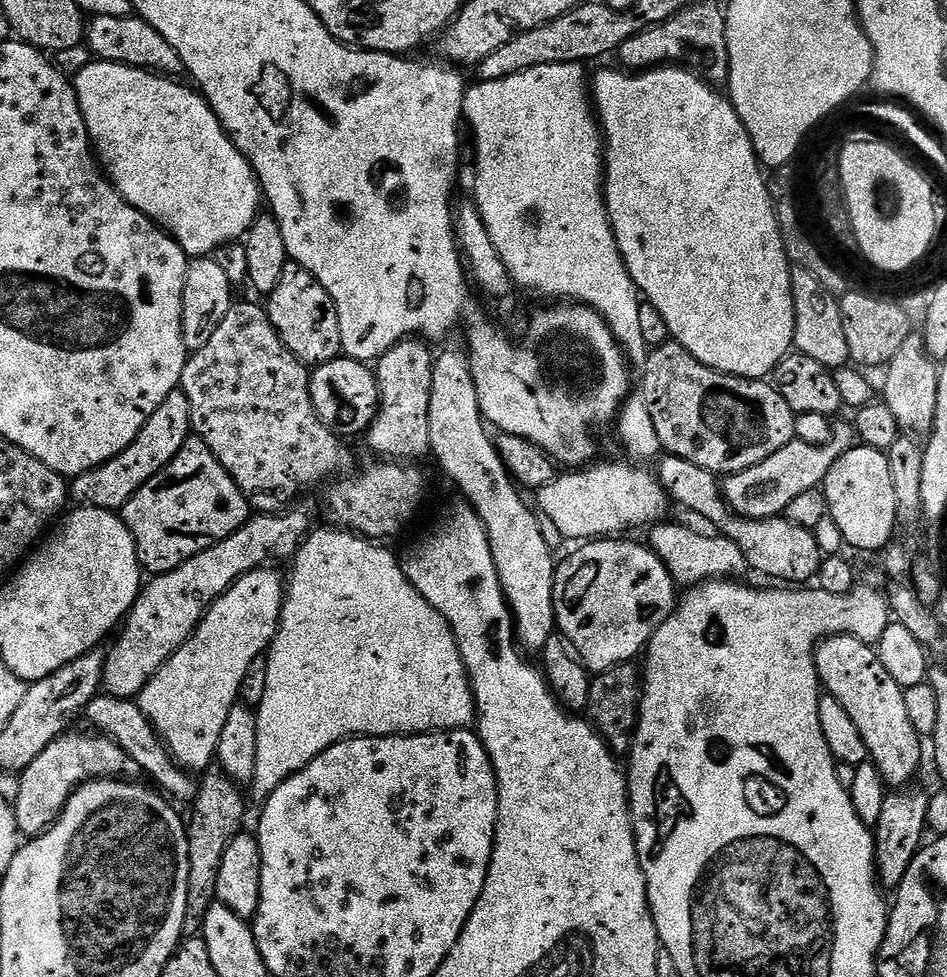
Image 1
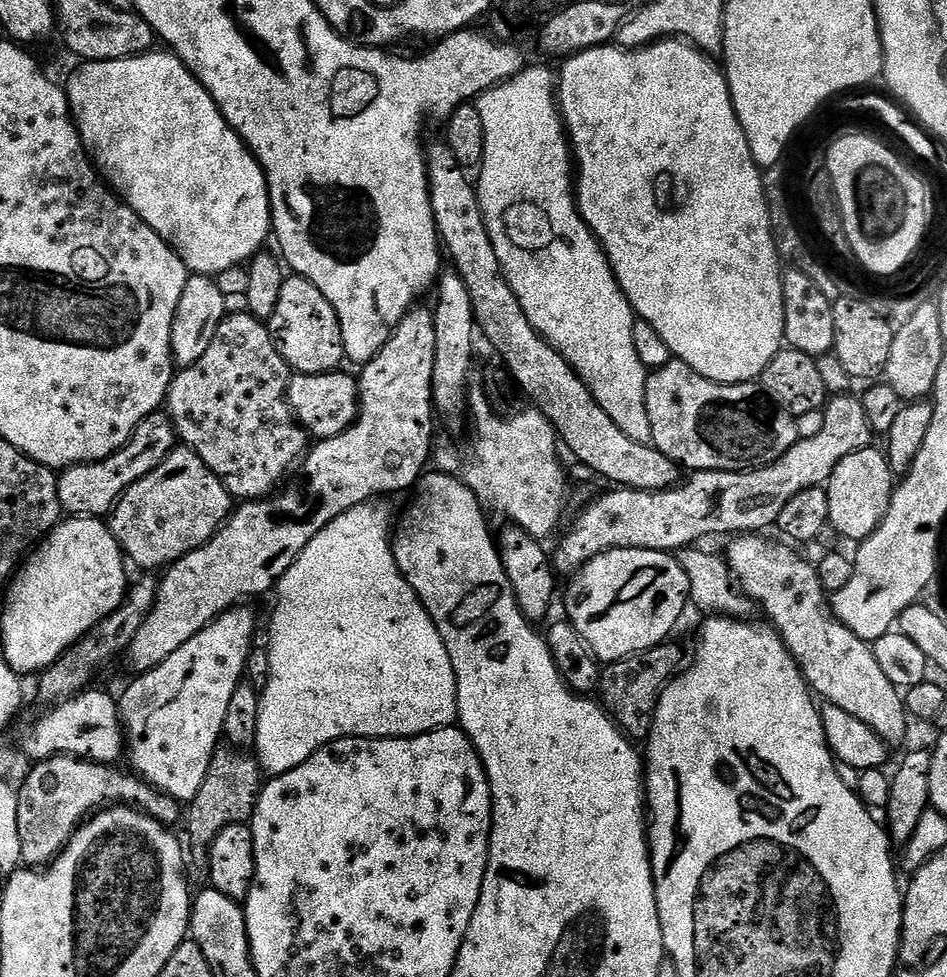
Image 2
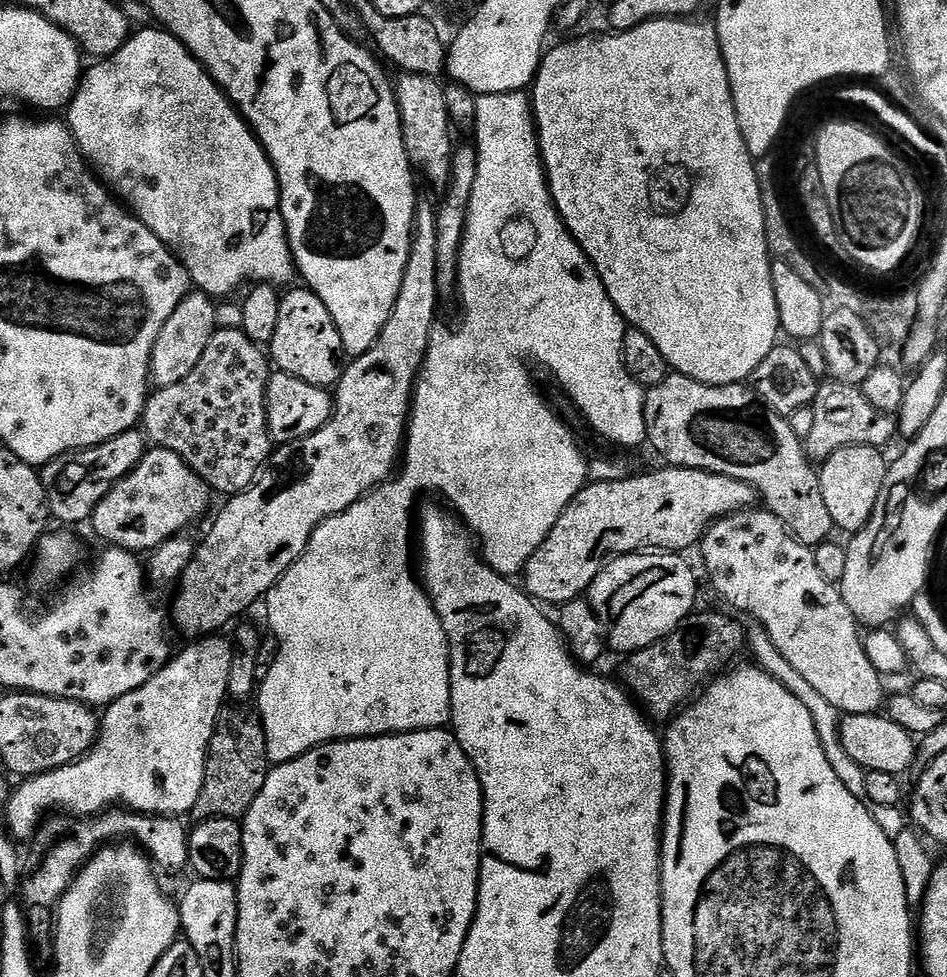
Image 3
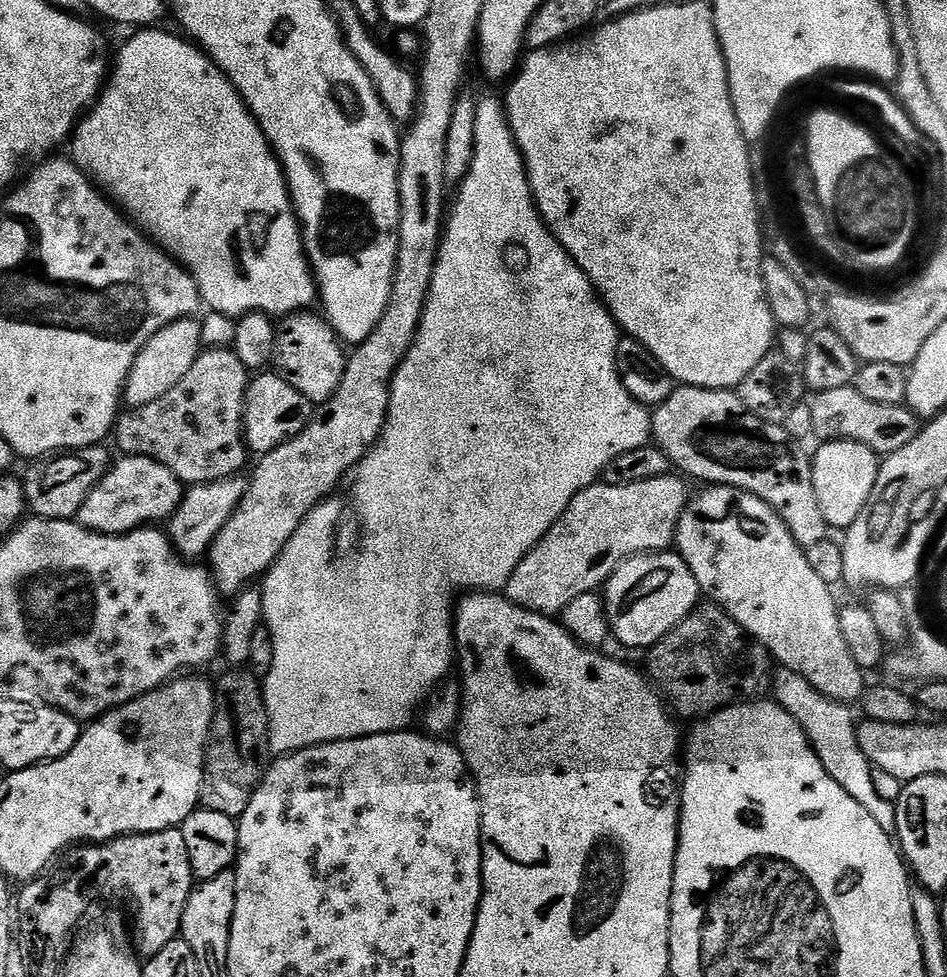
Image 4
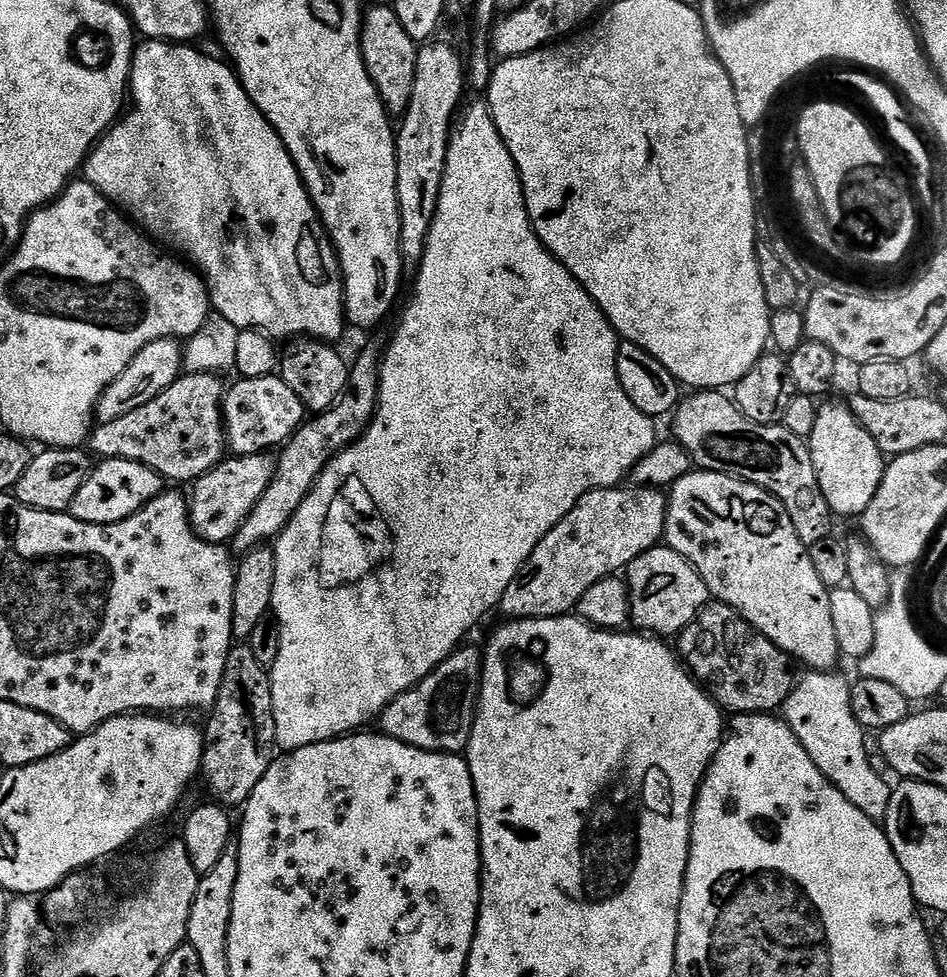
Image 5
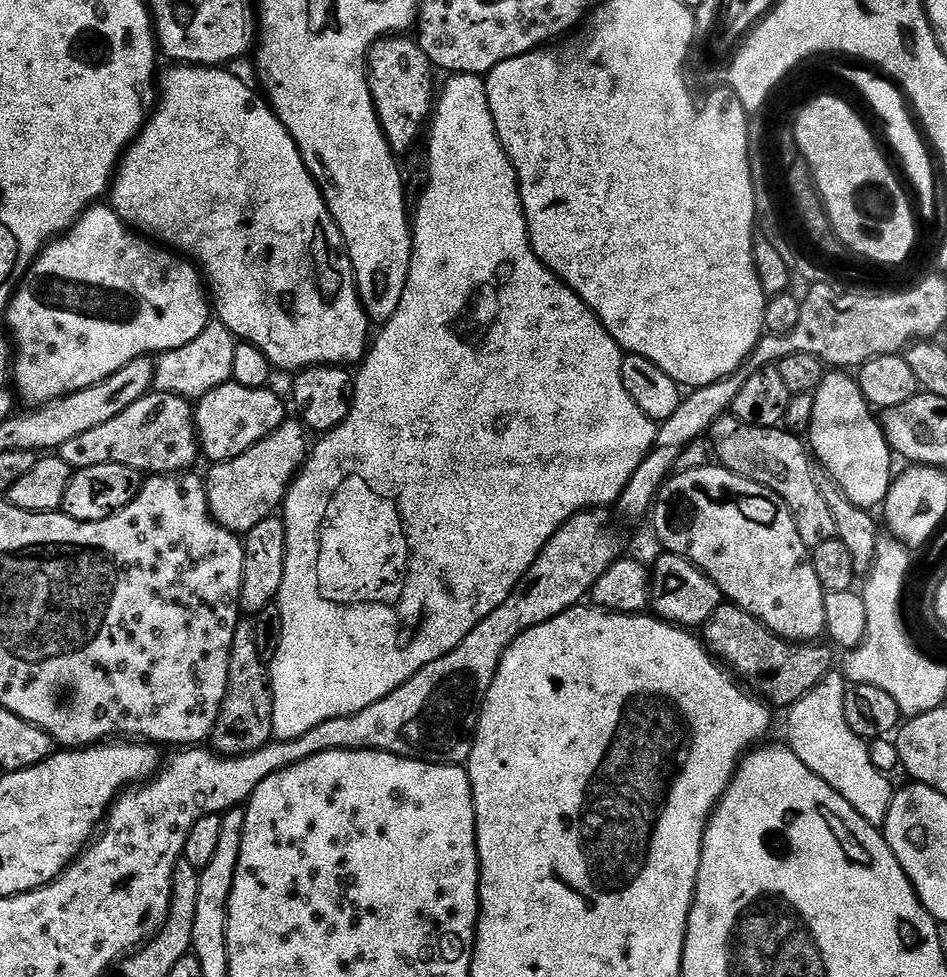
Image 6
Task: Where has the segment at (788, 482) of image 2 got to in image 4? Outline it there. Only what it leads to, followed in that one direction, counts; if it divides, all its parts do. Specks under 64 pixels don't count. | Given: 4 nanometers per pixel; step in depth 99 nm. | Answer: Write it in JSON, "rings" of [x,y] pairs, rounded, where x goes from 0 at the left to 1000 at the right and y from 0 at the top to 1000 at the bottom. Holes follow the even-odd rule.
{"rings":[[[902,395],[868,399],[855,409],[855,424],[860,427],[860,443],[867,451],[901,450],[919,456],[925,466],[932,469],[952,461],[970,444],[974,437],[973,427],[967,426],[955,414],[930,416],[928,411],[919,411],[911,403],[906,403]],[[704,485],[686,489],[684,492],[665,493],[663,496],[630,493],[615,502],[604,511],[593,530],[589,530],[586,538],[576,547],[572,555],[568,555],[568,559],[564,559],[564,563],[560,563],[555,571],[551,571],[547,583],[543,583],[536,597],[536,613],[561,626],[586,632],[593,624],[598,624],[598,620],[602,620],[606,612],[630,605],[641,598],[647,583],[666,569],[709,562],[714,551],[714,539],[729,511],[729,503],[727,504],[721,493],[723,494],[717,486]]]}

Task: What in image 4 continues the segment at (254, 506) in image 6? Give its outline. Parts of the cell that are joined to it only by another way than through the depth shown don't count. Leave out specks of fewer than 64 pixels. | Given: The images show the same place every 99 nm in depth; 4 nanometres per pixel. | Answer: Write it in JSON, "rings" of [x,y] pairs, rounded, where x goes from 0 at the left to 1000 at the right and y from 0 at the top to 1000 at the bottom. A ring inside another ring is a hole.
{"rings":[[[251,486],[221,495],[204,495],[195,503],[185,526],[175,536],[178,553],[195,574],[207,575],[219,570],[230,547],[234,547],[239,534],[243,534],[243,530],[251,522],[262,494],[257,486]]]}

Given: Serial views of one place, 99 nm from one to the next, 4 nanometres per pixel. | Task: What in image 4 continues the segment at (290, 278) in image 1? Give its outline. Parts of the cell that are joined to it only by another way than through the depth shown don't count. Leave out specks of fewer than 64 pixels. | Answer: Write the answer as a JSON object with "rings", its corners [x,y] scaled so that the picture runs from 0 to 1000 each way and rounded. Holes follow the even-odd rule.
{"rings":[[[329,317],[309,319],[307,323],[299,324],[295,329],[291,338],[289,377],[302,391],[306,391],[306,395],[310,395],[310,399],[315,399],[315,403],[319,403],[331,416],[341,416],[359,398],[359,392],[367,374],[367,364],[365,363],[364,353],[355,342],[355,337],[346,331],[341,322],[335,321],[333,323],[332,320],[333,318]]]}

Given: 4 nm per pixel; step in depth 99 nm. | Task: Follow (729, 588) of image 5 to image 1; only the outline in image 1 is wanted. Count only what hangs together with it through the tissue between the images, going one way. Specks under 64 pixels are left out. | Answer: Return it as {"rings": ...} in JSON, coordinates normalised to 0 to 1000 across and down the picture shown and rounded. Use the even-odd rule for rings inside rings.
{"rings":[[[876,651],[867,655],[862,664],[862,689],[866,692],[869,707],[879,712],[898,731],[902,743],[906,743],[906,751],[910,751],[910,759],[914,759],[917,778],[927,787],[935,803],[942,809],[954,808],[960,803],[971,786],[971,754],[961,739],[961,731],[957,727],[955,705],[936,690],[936,682],[931,682],[928,666],[920,658],[901,651]]]}

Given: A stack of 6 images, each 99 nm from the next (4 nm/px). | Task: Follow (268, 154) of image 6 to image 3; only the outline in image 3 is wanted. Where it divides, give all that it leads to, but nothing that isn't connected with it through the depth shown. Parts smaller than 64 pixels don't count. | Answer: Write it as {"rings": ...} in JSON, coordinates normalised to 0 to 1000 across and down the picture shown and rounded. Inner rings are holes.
{"rings":[[[152,27],[140,32],[129,47],[129,51],[113,59],[102,60],[98,66],[101,67],[94,74],[92,71],[86,77],[82,92],[70,112],[72,132],[75,133],[84,157],[93,165],[98,177],[130,206],[139,220],[145,221],[181,256],[183,262],[199,277],[200,288],[210,298],[225,305],[244,304],[246,302],[244,299],[248,295],[256,294],[261,287],[288,293],[307,292],[314,281],[313,268],[308,264],[308,257],[304,251],[304,241],[296,214],[296,188],[291,184],[289,170],[280,158],[278,149],[275,148],[275,143],[263,131],[257,119],[249,114],[241,97],[225,84],[223,76],[204,59],[201,51],[196,51],[196,47],[192,47],[192,43],[188,43],[186,37],[174,33],[172,29]]]}

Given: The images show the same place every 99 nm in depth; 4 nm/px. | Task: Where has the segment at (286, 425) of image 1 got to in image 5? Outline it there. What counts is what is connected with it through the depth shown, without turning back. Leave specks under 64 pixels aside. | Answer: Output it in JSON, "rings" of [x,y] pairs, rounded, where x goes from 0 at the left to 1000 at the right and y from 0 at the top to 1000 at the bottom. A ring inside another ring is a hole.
{"rings":[[[227,381],[192,383],[180,395],[175,395],[175,399],[171,399],[171,403],[167,403],[167,407],[162,407],[159,411],[154,411],[154,416],[146,416],[146,420],[137,420],[137,424],[129,424],[129,428],[120,428],[120,432],[102,433],[95,443],[96,466],[106,471],[150,473],[150,477],[158,477],[158,481],[163,481],[177,493],[187,491],[188,494],[197,496],[202,492],[213,489],[213,485],[218,485],[227,475],[238,470],[239,467],[239,447],[237,444],[237,403],[239,393],[235,393],[232,389],[235,388]]]}

